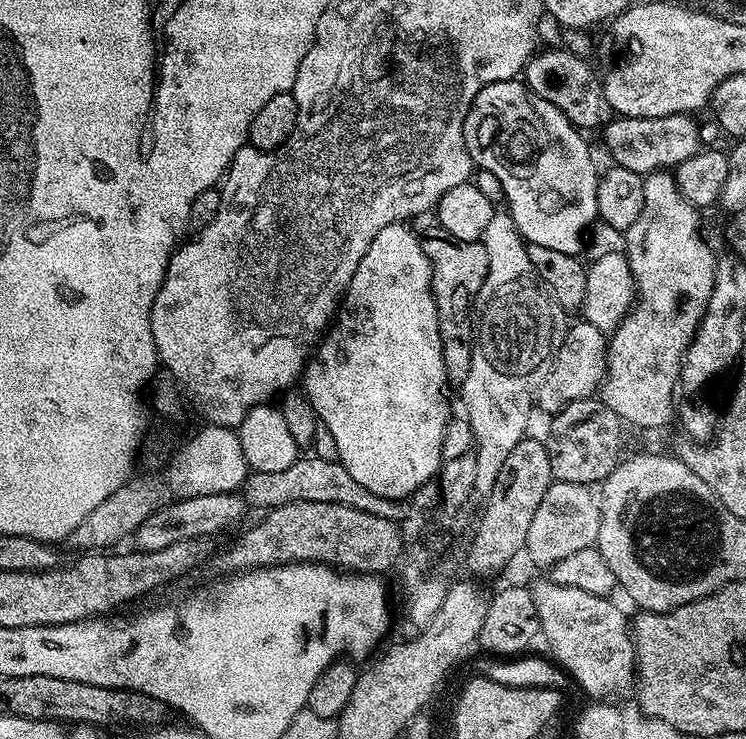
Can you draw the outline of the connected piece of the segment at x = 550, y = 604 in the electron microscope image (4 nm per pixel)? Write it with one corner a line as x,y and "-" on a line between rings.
544,578
530,588
531,597
540,620
540,634
545,638
553,661
568,673
574,684
578,684
591,699
610,698
614,692
628,691
635,681
636,651
632,642
630,622
627,615
612,606
607,597
589,594
586,590
558,586

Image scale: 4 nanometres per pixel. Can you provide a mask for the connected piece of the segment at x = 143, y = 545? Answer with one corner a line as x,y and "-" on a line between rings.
236,492
226,494
206,494
185,500
173,499
172,503
159,508
150,518
146,518
138,526
134,534
135,547
142,552
166,550
166,546
174,546
174,542
210,538
214,532
224,532
232,528
246,513
246,505

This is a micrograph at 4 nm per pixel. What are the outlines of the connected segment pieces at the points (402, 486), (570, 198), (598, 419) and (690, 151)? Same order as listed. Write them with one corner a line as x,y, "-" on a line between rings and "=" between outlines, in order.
401,222
378,230
374,242
370,242
370,250
366,250
366,254
362,254
362,262
358,262
358,270
354,270
354,278
350,278
348,289
344,292
340,307
327,329
326,335
315,349
314,355
307,361
302,373
302,391
312,403
317,421
324,424
326,430
330,430
330,434
334,434
334,443
338,445
338,454
340,455
339,461
344,464
346,470
359,485
366,486
367,490
373,494
381,495
382,498
396,500
408,497
439,473
442,467
443,438
450,421
448,400
444,397
444,384
449,383
449,378
442,354
436,299
432,293
432,267
424,253
421,237
419,235
416,237
415,230
408,227
412,226
=
519,79
490,82
478,90
464,119
466,150
476,168
490,170
490,174
502,182
506,211
514,218
514,226
518,226
520,235
528,244
547,246
549,250
571,256
581,255
586,233
597,223
600,214
598,182
601,177
601,173
596,172
596,164
584,136
585,133
572,124
558,106
538,98
527,83
=
598,398
572,400
560,412
553,415
548,434
544,436
549,455
550,470
555,481
574,482
589,486
603,483
619,464
621,430
624,424
=
686,112
658,118
616,116
602,129
604,148
612,155
611,163
615,167
634,170
634,174
642,177
649,172
675,170
680,163
701,152
700,128
696,119
695,115

